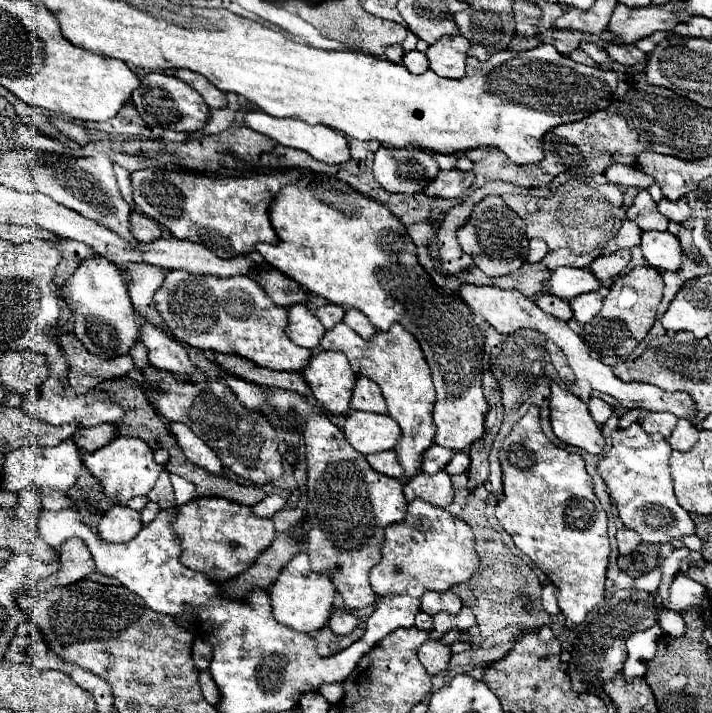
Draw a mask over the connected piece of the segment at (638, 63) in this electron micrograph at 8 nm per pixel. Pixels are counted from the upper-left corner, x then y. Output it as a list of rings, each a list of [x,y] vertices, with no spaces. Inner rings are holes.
[[[605,44],[605,52],[619,64],[629,64],[639,70],[645,66],[645,54],[633,44]]]

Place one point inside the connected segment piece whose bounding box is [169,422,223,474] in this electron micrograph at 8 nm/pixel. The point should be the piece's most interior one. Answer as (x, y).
(194, 448)

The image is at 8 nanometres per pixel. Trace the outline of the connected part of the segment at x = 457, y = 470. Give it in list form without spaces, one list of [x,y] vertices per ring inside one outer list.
[[[455,452],[455,456],[451,458],[451,462],[447,464],[445,472],[451,474],[451,476],[453,474],[463,474],[463,472],[469,470],[469,464],[471,464],[471,460],[469,460],[467,452]]]

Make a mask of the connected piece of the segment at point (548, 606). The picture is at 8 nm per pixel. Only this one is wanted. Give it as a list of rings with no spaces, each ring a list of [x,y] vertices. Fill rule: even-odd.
[[[553,584],[543,586],[543,594],[541,594],[541,604],[549,614],[559,614],[559,606],[557,606],[557,588]]]

